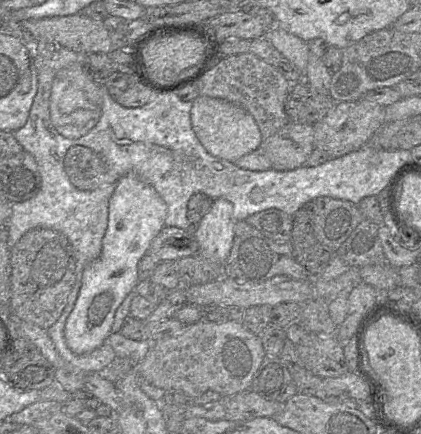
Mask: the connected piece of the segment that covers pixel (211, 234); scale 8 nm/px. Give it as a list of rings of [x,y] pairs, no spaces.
[[[214,200],[193,234],[198,243],[198,254],[222,266],[230,254],[236,222],[230,202]]]

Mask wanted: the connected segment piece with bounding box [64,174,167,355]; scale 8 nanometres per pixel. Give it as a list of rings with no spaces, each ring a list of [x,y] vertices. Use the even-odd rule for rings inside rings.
[[[134,174],[122,176],[116,183],[108,205],[108,225],[102,239],[101,254],[88,264],[82,272],[81,287],[75,306],[69,314],[64,328],[68,348],[77,355],[87,354],[100,347],[111,334],[117,308],[126,296],[135,290],[138,283],[137,264],[147,254],[151,242],[164,227],[167,206],[156,190]]]

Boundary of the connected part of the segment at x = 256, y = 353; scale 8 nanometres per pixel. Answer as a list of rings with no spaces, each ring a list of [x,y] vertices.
[[[198,321],[176,335],[153,342],[145,358],[135,363],[135,372],[149,384],[163,390],[177,390],[189,398],[215,391],[232,396],[249,390],[253,376],[265,357],[259,336],[249,332],[242,323]]]

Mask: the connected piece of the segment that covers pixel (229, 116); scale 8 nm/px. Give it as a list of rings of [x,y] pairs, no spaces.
[[[199,95],[192,101],[190,118],[193,131],[206,151],[214,157],[232,163],[256,150],[263,141],[251,114],[242,107],[220,98]]]

